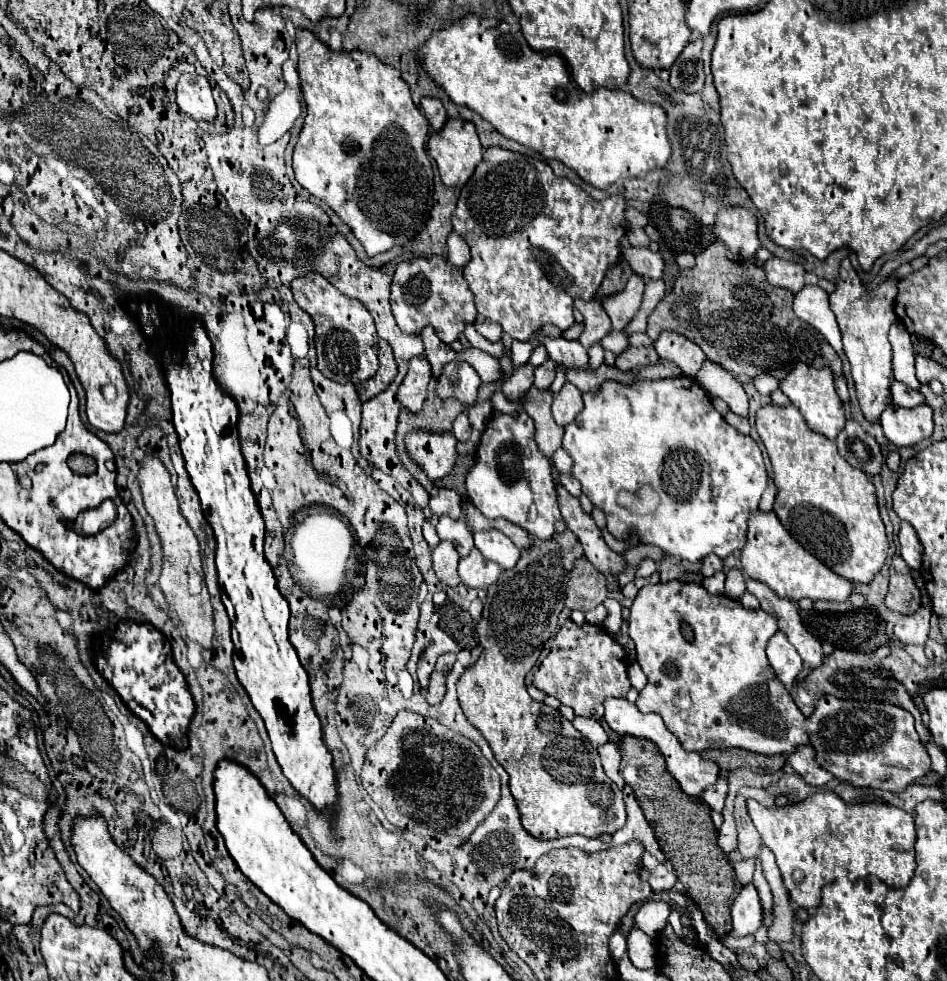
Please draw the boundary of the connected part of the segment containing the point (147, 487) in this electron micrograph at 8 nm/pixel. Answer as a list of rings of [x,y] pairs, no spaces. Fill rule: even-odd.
[[[146,457],[140,465],[138,481],[142,487],[144,505],[154,519],[156,531],[158,531],[162,547],[164,547],[164,565],[162,565],[160,587],[166,595],[166,601],[176,609],[176,613],[182,621],[182,627],[186,631],[186,637],[204,649],[212,649],[212,637],[214,637],[212,615],[214,615],[214,611],[212,611],[208,589],[202,583],[200,593],[190,593],[190,583],[188,583],[190,575],[204,575],[202,557],[200,557],[200,543],[196,539],[194,531],[188,527],[188,521],[184,519],[184,515],[180,515],[180,501],[176,499],[176,491],[170,483],[170,473],[158,459]]]

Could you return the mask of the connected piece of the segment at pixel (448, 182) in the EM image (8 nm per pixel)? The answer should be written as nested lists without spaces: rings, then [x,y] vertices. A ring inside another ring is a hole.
[[[448,119],[446,125],[442,127],[442,131],[430,135],[430,139],[428,139],[428,153],[438,165],[442,183],[446,187],[460,189],[472,177],[476,165],[480,163],[480,159],[484,155],[484,149],[480,145],[480,139],[478,139],[474,123],[462,121],[462,119]]]

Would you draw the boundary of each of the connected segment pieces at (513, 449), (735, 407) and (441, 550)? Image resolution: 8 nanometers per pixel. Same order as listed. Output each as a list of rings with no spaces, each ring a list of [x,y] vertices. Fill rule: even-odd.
[[[494,411],[480,437],[476,463],[466,475],[466,489],[470,501],[488,519],[504,517],[538,539],[550,539],[562,515],[556,503],[556,485],[550,477],[550,461],[538,451],[534,433],[534,421],[526,411],[518,411],[518,417]]]
[[[704,361],[700,371],[696,373],[696,383],[710,395],[710,397],[720,397],[728,403],[730,411],[736,415],[746,417],[748,415],[748,401],[746,401],[746,391],[740,383],[738,377],[722,369],[714,361]]]
[[[440,541],[440,543],[432,549],[432,567],[434,567],[436,577],[438,577],[444,585],[452,587],[456,593],[466,595],[466,585],[460,581],[460,577],[458,577],[458,573],[456,573],[458,561],[460,561],[460,557],[458,557],[456,549],[452,547],[452,543],[448,543],[448,541]]]

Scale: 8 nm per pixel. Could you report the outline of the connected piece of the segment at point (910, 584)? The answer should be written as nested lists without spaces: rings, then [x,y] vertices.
[[[896,555],[890,563],[890,585],[884,601],[886,609],[900,615],[914,615],[920,607],[920,591],[910,577],[910,567],[900,555]]]

